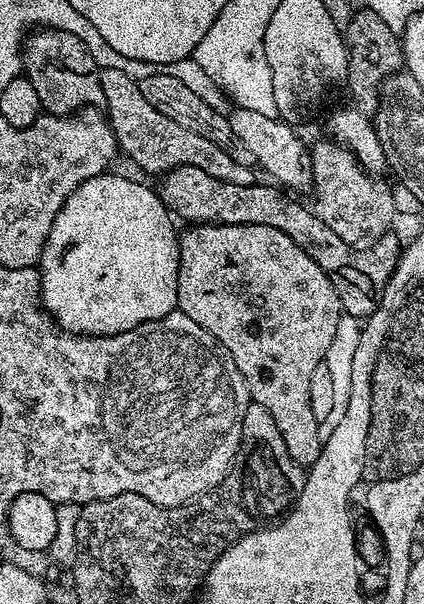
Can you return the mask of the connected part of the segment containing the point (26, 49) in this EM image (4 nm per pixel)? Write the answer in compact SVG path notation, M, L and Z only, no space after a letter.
M37 28L25 36L22 46L22 73L34 83L41 110L53 117L79 113L100 92L100 75L96 60L84 46L84 41L70 31Z

